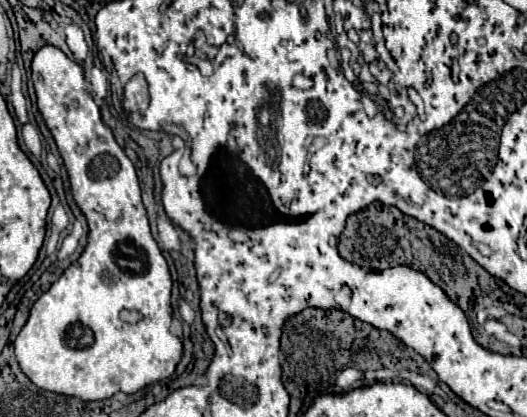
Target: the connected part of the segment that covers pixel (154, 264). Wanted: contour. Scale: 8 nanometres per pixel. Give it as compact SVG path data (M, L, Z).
M42 46L32 58L32 82L38 110L56 140L70 178L74 202L86 216L90 232L80 258L32 304L30 316L14 340L16 358L20 370L42 390L54 390L56 394L76 396L80 400L106 400L114 392L132 394L168 378L182 358L182 340L170 332L170 270L150 234L136 170L116 144L112 130L102 122L100 108L84 90L82 66L56 46Z

